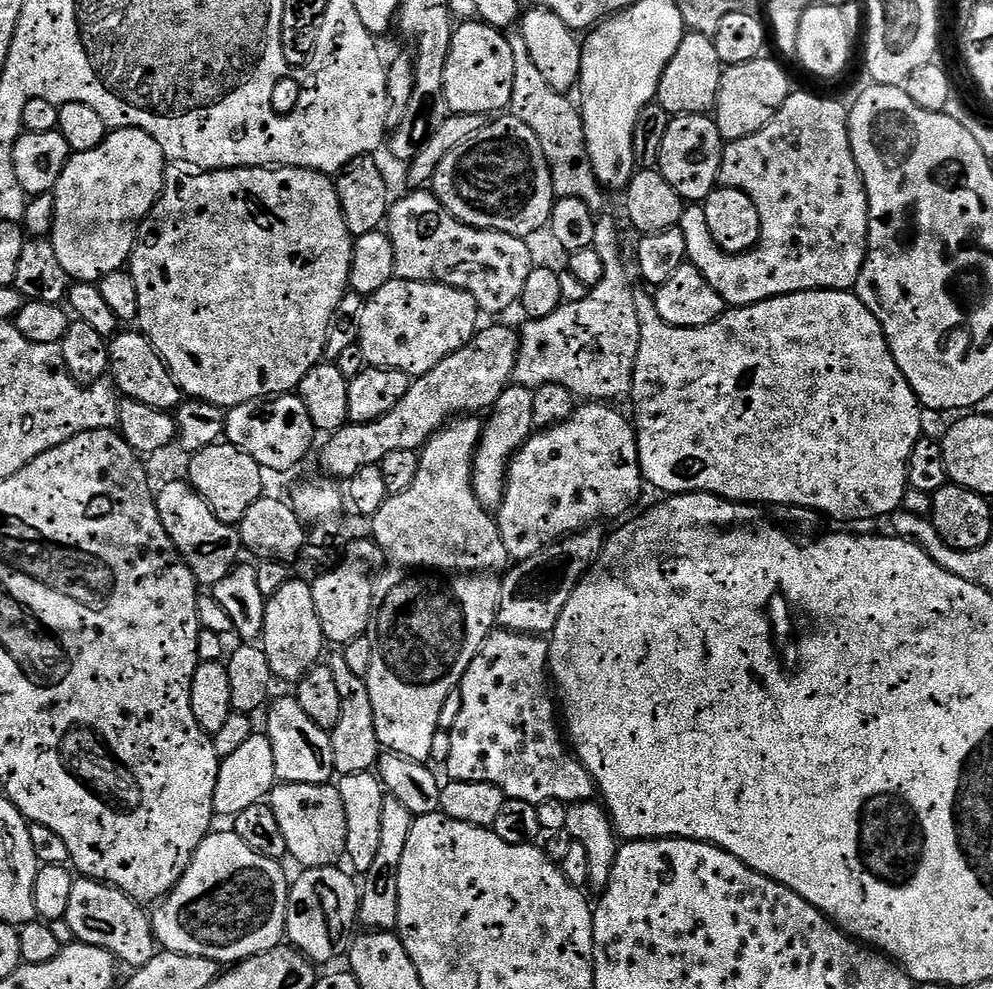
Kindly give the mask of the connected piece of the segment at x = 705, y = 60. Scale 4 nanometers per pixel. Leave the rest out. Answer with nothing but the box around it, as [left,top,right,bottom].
[655,32,725,117]

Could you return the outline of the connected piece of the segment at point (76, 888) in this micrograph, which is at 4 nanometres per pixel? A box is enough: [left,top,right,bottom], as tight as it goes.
[63,879,158,970]

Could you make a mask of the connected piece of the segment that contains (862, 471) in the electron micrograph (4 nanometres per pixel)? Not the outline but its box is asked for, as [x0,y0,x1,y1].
[630,290,922,520]

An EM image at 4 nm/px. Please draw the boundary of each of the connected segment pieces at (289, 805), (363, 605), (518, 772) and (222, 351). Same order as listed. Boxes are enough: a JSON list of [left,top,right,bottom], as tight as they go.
[[270,783,346,869],[311,538,386,646],[446,630,598,806],[130,166,354,410]]

